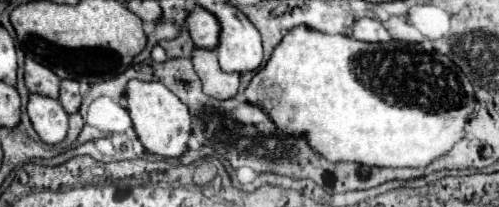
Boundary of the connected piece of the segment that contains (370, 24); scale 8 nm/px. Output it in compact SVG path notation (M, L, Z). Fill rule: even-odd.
M358 19L352 27L352 37L358 41L368 41L368 43L378 43L378 41L390 41L388 31L382 27L380 21L376 19Z

